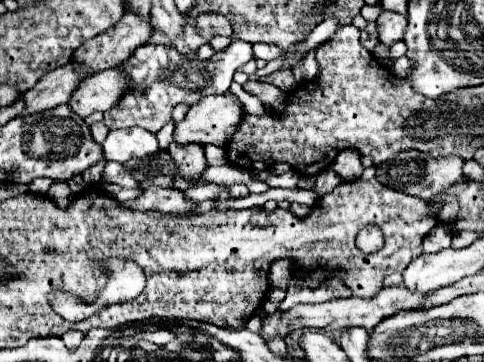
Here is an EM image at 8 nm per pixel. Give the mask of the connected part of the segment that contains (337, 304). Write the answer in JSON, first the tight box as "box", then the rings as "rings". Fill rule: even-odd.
{"box":[261,284,425,340],"rings":[[[397,284],[397,286],[389,286],[389,288],[381,288],[371,300],[363,300],[363,298],[345,298],[345,300],[331,300],[331,302],[323,302],[323,304],[297,304],[293,306],[289,312],[273,312],[273,314],[265,314],[263,316],[263,332],[261,336],[265,340],[271,340],[275,336],[287,338],[291,332],[295,330],[303,330],[303,328],[319,328],[319,330],[345,330],[351,326],[363,326],[367,330],[375,328],[385,316],[391,316],[399,310],[423,310],[425,308],[425,294],[421,292],[411,292],[405,288],[405,284]]]}

